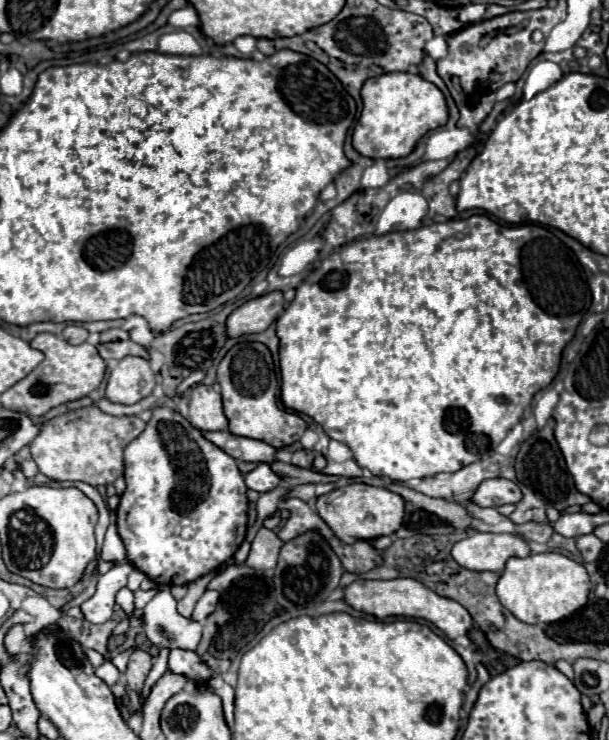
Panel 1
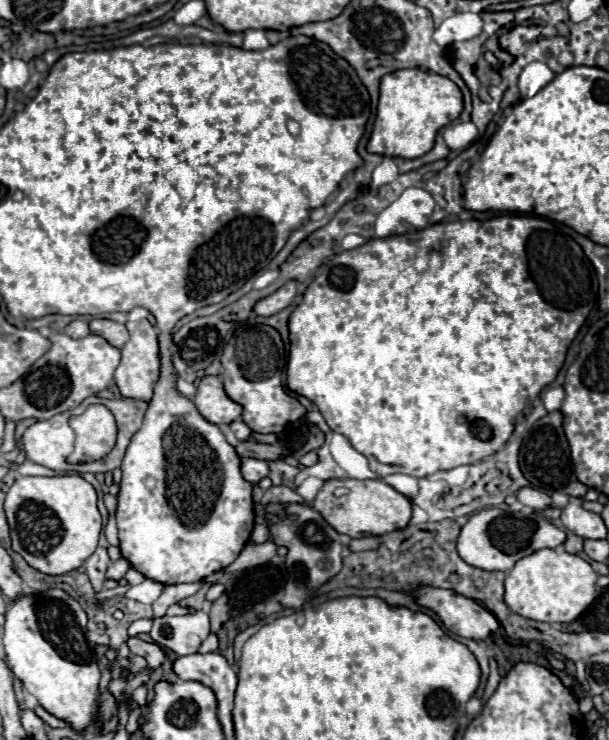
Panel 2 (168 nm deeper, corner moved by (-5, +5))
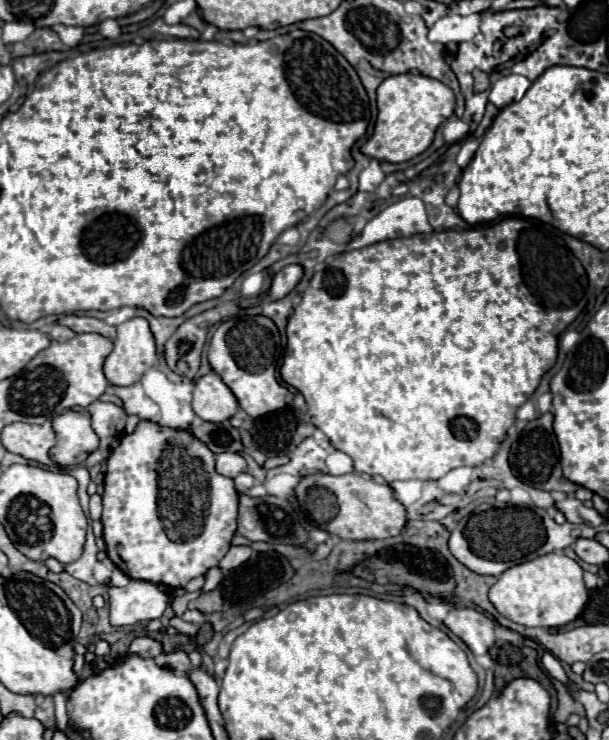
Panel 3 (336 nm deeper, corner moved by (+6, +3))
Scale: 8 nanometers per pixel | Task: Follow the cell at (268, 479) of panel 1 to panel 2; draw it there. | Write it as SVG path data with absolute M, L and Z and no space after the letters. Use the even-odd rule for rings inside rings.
M242 459L240 463L240 473L246 481L258 483L262 477L268 475L268 463L260 459Z

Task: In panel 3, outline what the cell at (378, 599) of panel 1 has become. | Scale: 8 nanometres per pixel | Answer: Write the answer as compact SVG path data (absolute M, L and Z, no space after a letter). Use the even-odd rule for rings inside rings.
M453 607L445 617L445 627L455 633L475 655L487 653L487 649L495 643L493 621L469 607Z

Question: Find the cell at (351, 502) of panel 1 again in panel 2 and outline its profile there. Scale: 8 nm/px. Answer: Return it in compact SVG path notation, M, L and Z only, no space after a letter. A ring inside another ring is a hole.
M330 479L322 485L314 509L322 513L322 517L338 531L348 537L364 537L364 535L384 535L396 529L404 529L412 517L410 501L392 489L382 479ZM336 491L344 491L344 495L336 497Z

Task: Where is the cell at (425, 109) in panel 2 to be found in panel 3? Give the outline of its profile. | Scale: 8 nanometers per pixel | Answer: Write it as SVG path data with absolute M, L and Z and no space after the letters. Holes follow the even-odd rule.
M403 73L403 75L389 77L379 85L377 109L379 113L375 119L373 135L361 147L361 153L379 161L403 163L417 157L431 145L435 129L453 115L455 95L445 83L437 79Z

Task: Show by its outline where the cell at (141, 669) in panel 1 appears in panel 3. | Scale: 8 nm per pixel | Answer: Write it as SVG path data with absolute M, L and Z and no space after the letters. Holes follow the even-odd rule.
M137 637L129 645L129 655L139 655L143 659L155 659L157 655L161 655L161 643L149 637Z

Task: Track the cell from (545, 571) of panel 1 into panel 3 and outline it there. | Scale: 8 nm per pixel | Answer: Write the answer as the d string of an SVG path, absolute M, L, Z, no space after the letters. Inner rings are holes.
M563 553L541 555L533 561L525 561L509 567L489 591L489 601L495 609L525 627L563 627L583 611L589 591L583 583L583 569L577 561Z

